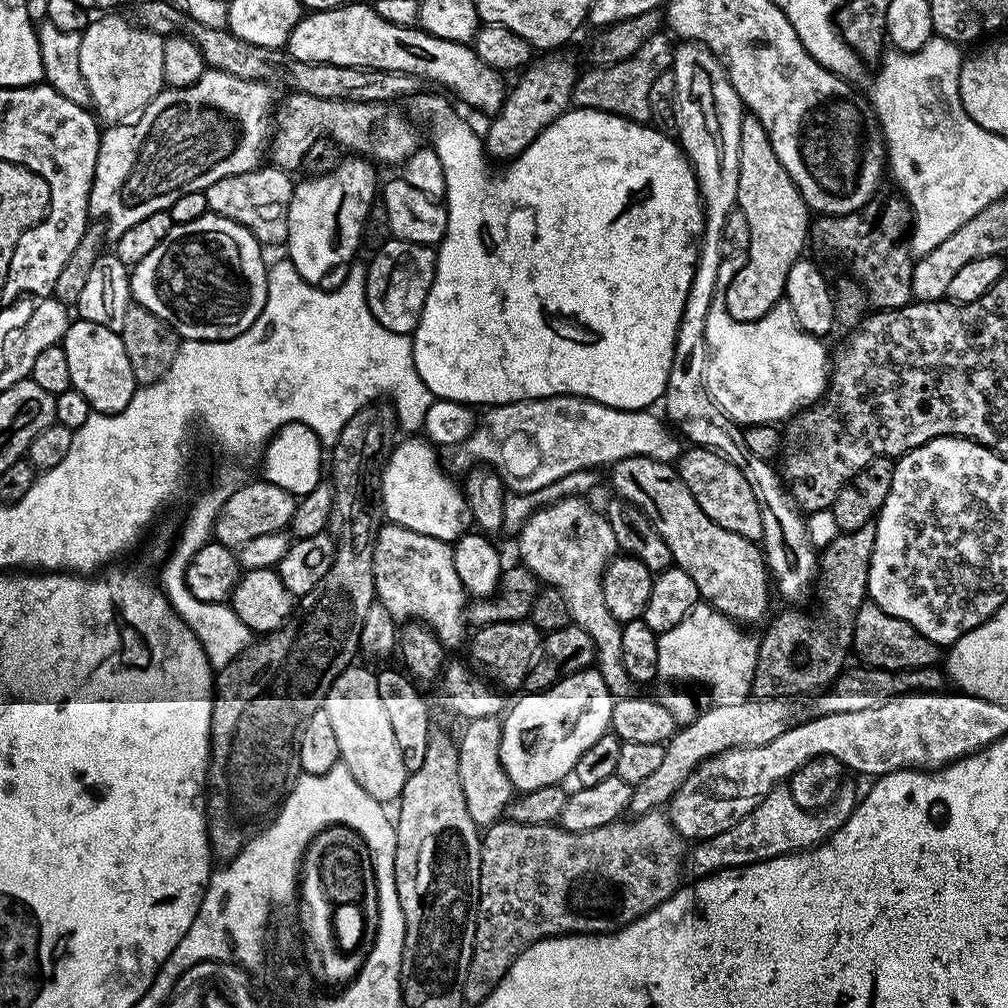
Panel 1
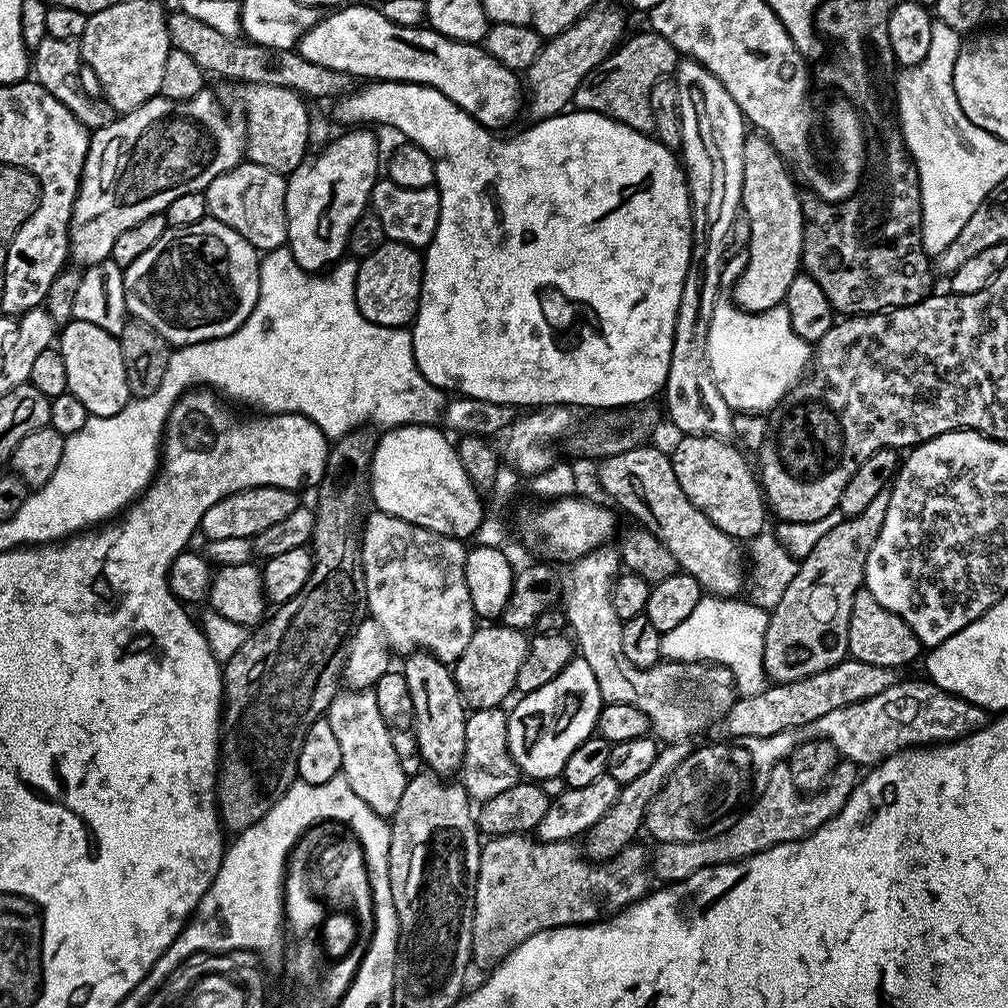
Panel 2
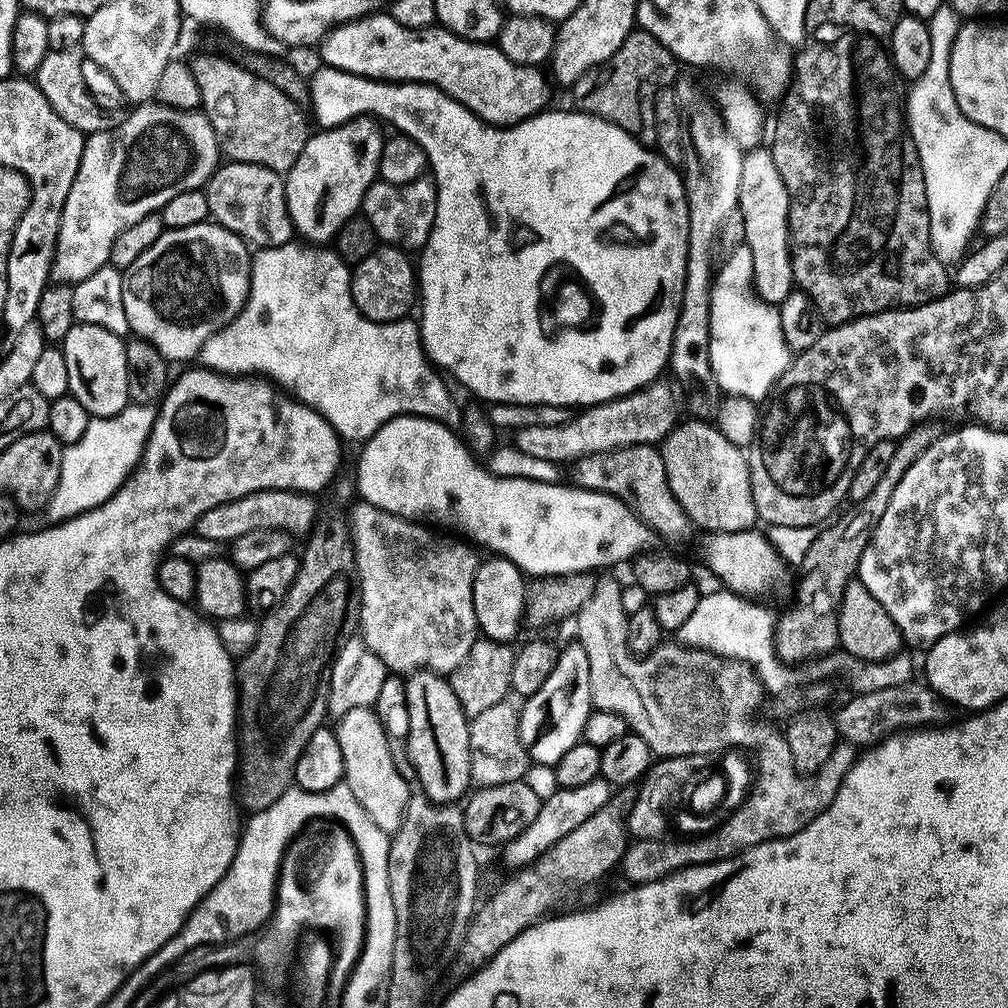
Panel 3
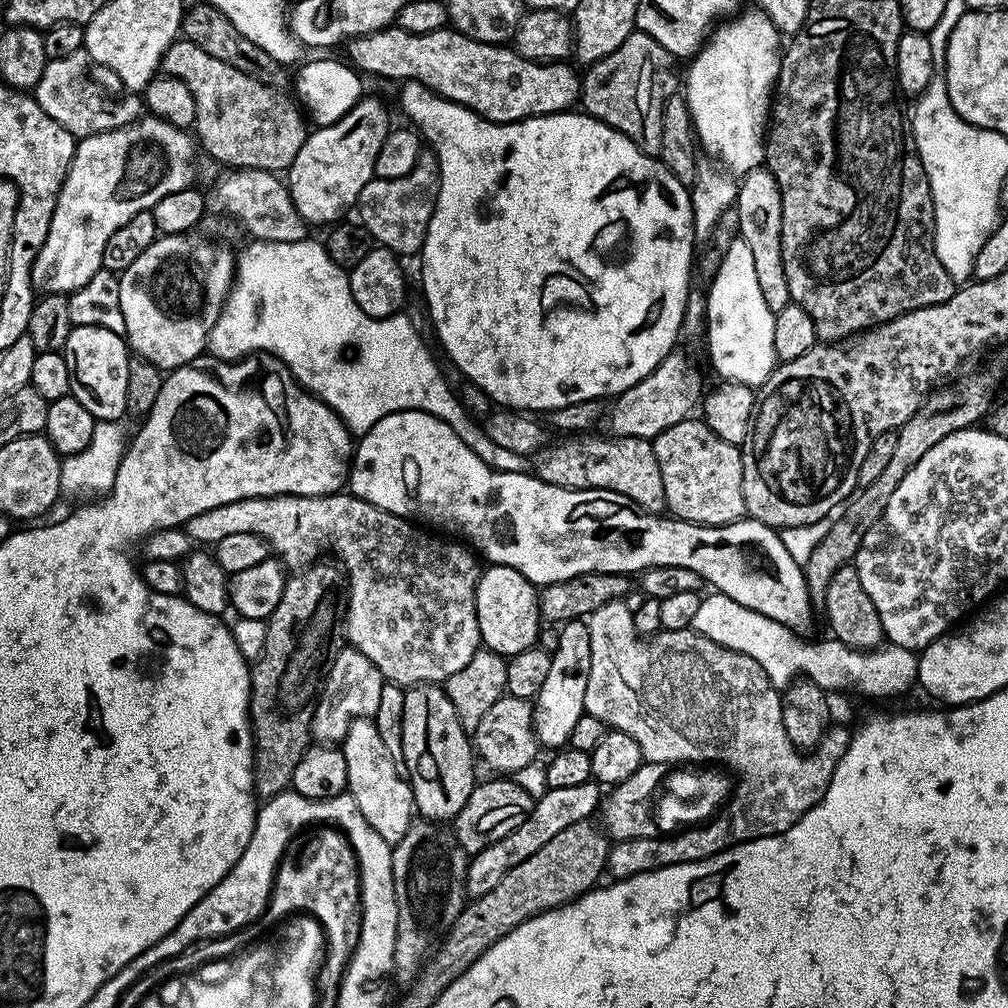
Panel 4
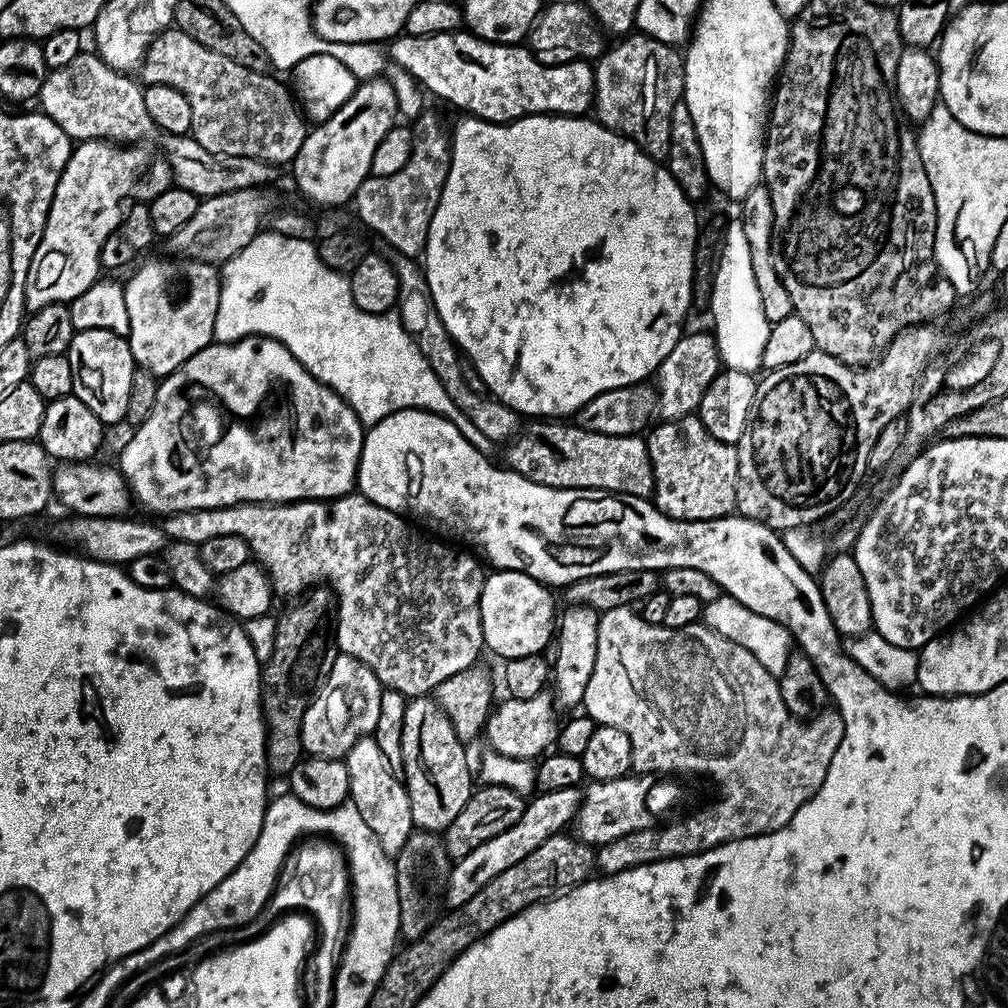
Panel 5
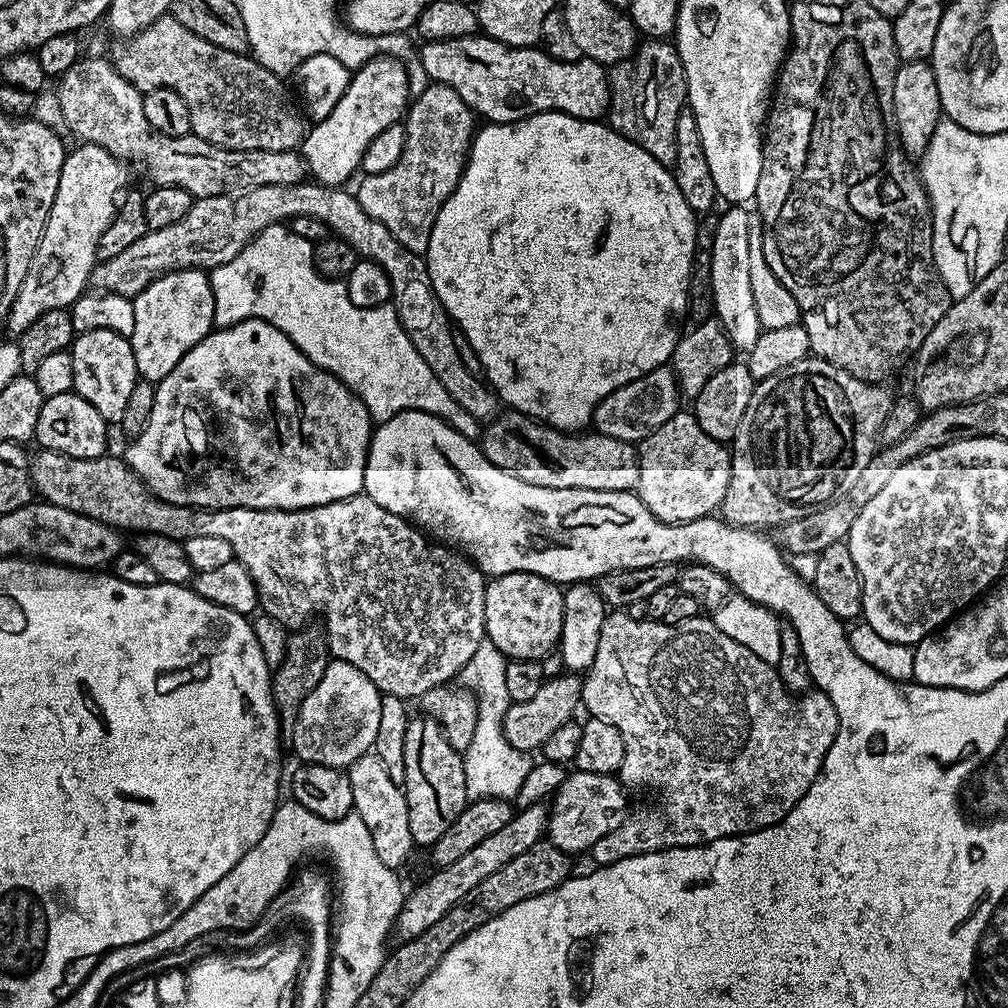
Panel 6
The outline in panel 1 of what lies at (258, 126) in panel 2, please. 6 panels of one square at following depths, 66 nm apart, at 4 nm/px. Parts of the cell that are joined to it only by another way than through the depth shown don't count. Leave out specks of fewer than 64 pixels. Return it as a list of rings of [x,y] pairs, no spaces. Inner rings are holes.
[[[293,91],[288,101],[280,108],[280,133],[276,136],[276,141],[271,141],[272,160],[271,167],[280,168],[289,174],[295,173],[295,168],[301,167],[304,155],[310,149],[310,144],[319,136],[325,135],[340,147],[343,151],[352,151],[353,155],[370,158],[374,156],[378,160],[385,160],[388,164],[401,165],[410,154],[417,151],[420,141],[412,126],[413,121],[407,116],[402,116],[396,109],[387,102],[356,102],[340,99],[320,99],[306,93]]]

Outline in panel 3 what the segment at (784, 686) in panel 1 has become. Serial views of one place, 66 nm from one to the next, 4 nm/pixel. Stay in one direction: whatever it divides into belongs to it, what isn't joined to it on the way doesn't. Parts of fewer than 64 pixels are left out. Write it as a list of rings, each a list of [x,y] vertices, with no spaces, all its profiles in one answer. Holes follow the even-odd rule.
[[[925,422],[923,424],[916,425],[915,428],[912,428],[905,434],[901,436],[899,440],[896,441],[896,449],[894,450],[894,458],[890,461],[890,467],[884,471],[882,474],[881,480],[875,484],[874,490],[866,498],[855,501],[851,506],[852,508],[845,507],[841,514],[841,517],[838,518],[838,522],[834,523],[830,529],[822,527],[821,533],[818,534],[818,538],[815,539],[810,545],[810,550],[806,551],[806,556],[802,562],[798,565],[798,572],[800,572],[800,581],[796,584],[796,597],[792,600],[792,605],[785,610],[784,613],[779,613],[778,619],[776,621],[776,656],[780,659],[781,662],[789,666],[803,666],[813,660],[819,660],[821,656],[829,656],[831,652],[837,651],[840,648],[840,639],[838,638],[838,610],[840,609],[840,603],[842,602],[842,594],[846,590],[846,586],[851,580],[859,573],[860,571],[860,559],[862,558],[862,550],[866,550],[866,546],[870,542],[872,537],[872,531],[874,526],[878,526],[878,518],[882,518],[882,513],[885,512],[887,504],[890,503],[890,498],[894,494],[894,486],[898,486],[898,482],[902,482],[902,474],[906,474],[906,470],[910,470],[910,466],[914,466],[914,462],[923,452],[936,440],[939,440],[942,432],[941,429],[935,428],[935,423]]]

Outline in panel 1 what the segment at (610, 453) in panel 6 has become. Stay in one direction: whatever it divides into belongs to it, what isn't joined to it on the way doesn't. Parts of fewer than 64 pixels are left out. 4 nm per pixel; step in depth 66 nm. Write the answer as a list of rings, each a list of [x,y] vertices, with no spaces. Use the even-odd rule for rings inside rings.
[[[631,456],[611,465],[610,472],[612,488],[616,491],[613,493],[650,518],[654,530],[670,546],[675,567],[686,570],[694,578],[703,603],[741,626],[756,624],[769,615],[770,573],[761,545],[742,538],[742,534],[727,532],[718,522],[706,518],[702,506],[694,502],[694,494],[686,490],[686,482],[682,482],[672,464],[649,456]]]

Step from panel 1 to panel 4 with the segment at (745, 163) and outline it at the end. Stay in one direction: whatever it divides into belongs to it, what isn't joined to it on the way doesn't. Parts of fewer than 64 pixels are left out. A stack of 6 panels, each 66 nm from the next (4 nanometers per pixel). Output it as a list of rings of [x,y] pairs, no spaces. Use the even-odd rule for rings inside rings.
[[[761,166],[752,172],[747,172],[739,181],[736,190],[734,213],[740,219],[739,239],[750,246],[754,253],[754,270],[758,274],[758,287],[762,289],[762,298],[766,298],[766,306],[771,312],[781,312],[790,303],[790,286],[786,286],[786,270],[782,266],[782,194],[778,190],[778,182],[767,167]]]

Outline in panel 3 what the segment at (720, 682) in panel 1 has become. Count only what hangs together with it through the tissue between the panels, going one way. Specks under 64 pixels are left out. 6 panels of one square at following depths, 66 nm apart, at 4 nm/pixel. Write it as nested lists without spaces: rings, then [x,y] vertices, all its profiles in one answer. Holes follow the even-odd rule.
[[[719,590],[720,592],[712,592],[709,594],[701,595],[700,601],[698,602],[698,606],[694,610],[694,614],[690,614],[690,619],[683,624],[683,626],[680,627],[680,631],[678,633],[678,640],[681,644],[688,645],[689,648],[701,648],[702,650],[706,650],[707,652],[713,652],[714,654],[718,654],[719,656],[728,656],[731,658],[731,660],[740,660],[744,664],[751,664],[755,674],[758,679],[760,679],[761,684],[764,685],[765,689],[769,693],[776,692],[775,694],[783,694],[797,686],[803,685],[805,681],[808,682],[820,682],[823,681],[825,678],[832,678],[828,676],[836,676],[840,672],[840,676],[844,680],[849,680],[850,683],[852,683],[852,692],[859,694],[862,692],[873,692],[874,690],[890,690],[890,686],[902,686],[903,684],[910,684],[913,683],[914,676],[912,676],[912,660],[908,656],[904,656],[905,654],[897,654],[894,656],[891,656],[890,658],[886,658],[885,660],[879,660],[878,662],[870,662],[869,660],[859,660],[858,658],[854,658],[852,655],[850,655],[849,652],[845,652],[843,650],[837,650],[835,652],[831,652],[829,656],[821,656],[819,660],[813,660],[805,665],[803,667],[796,666],[792,667],[789,666],[778,659],[776,656],[776,621],[777,617],[774,615],[772,616],[772,612],[768,608],[763,608],[762,605],[760,605],[760,602],[757,602],[755,599],[752,598],[741,598],[737,593],[735,592],[729,592],[727,590]]]

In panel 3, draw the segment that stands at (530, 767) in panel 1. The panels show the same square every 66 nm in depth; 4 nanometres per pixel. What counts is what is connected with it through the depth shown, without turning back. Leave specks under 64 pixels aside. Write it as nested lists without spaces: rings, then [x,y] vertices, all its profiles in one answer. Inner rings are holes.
[[[579,642],[571,643],[559,649],[554,670],[550,670],[550,678],[542,682],[542,690],[527,697],[523,701],[524,708],[522,704],[519,709],[522,746],[532,764],[555,766],[570,746],[581,743],[586,718],[594,710],[590,694],[590,658],[586,658],[586,650]]]

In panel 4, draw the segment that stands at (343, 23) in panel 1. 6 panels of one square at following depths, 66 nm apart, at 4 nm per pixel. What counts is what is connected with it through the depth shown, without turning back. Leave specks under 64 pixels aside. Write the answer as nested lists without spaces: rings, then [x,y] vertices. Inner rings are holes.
[[[389,26],[380,32],[371,32],[368,36],[349,39],[347,48],[353,60],[351,63],[363,73],[373,72],[376,76],[389,76],[392,80],[400,80],[399,82],[423,84],[425,88],[432,89],[438,95],[496,124],[513,124],[515,120],[527,120],[530,116],[550,116],[553,112],[567,112],[580,99],[582,76],[568,62],[523,60],[511,47],[483,44],[465,33],[449,30],[447,27],[430,34],[410,34],[401,28]]]

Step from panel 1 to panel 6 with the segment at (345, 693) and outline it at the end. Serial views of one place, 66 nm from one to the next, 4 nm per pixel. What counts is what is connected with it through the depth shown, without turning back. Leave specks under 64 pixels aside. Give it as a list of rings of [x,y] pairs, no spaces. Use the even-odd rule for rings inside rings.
[[[374,754],[358,758],[358,762],[347,769],[347,774],[354,790],[354,810],[362,818],[362,822],[366,822],[370,838],[374,838],[374,850],[378,853],[378,859],[386,866],[403,869],[408,855],[414,851],[410,834],[410,810],[403,787],[391,780],[390,774],[386,774],[386,766],[382,766],[382,762]]]

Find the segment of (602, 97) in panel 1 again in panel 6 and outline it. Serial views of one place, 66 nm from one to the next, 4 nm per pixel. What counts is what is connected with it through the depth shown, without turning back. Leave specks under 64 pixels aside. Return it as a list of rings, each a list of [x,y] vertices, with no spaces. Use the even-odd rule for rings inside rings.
[[[648,38],[637,43],[635,52],[625,60],[607,69],[608,73],[608,111],[607,123],[618,134],[625,136],[630,142],[642,146],[650,158],[659,164],[671,166],[676,161],[676,123],[678,114],[686,107],[688,83],[684,77],[682,58],[676,52],[675,43],[664,38]]]

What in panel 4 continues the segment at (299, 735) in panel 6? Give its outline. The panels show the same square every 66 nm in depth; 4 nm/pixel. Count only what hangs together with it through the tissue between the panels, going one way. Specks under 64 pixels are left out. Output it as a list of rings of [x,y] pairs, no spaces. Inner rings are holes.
[[[345,646],[334,658],[334,666],[324,679],[324,688],[316,701],[314,718],[312,719],[312,735],[319,743],[339,745],[346,738],[350,726],[356,720],[375,717],[378,710],[378,698],[382,698],[385,686],[384,675],[357,648]]]

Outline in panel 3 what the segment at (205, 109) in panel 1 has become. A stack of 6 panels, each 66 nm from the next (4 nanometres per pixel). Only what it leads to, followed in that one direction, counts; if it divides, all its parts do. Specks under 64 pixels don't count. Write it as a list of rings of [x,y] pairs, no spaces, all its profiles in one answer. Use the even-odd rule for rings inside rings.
[[[145,102],[131,109],[132,113],[125,118],[124,121],[117,123],[115,126],[107,128],[105,132],[91,133],[84,141],[84,149],[82,150],[82,162],[78,166],[78,174],[74,174],[74,186],[70,186],[70,194],[66,194],[66,202],[62,210],[62,222],[58,226],[58,238],[56,239],[56,253],[52,259],[52,275],[51,279],[58,284],[66,284],[75,286],[80,281],[90,278],[90,274],[94,274],[94,270],[105,267],[110,258],[110,246],[114,246],[114,238],[122,230],[126,230],[126,226],[134,226],[134,222],[142,222],[142,218],[159,213],[162,206],[166,206],[166,202],[170,202],[177,194],[182,194],[185,190],[201,189],[208,181],[212,173],[219,167],[222,156],[219,148],[219,140],[216,131],[210,126],[210,122],[205,118],[204,113],[197,111],[180,111],[174,110],[165,104],[155,102]]]

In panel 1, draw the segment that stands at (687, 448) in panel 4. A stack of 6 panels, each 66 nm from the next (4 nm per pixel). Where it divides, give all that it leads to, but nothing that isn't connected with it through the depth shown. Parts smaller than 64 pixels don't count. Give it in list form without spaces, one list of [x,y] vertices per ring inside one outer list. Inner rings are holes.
[[[692,446],[681,455],[678,471],[682,482],[686,482],[686,490],[694,494],[694,502],[702,506],[706,518],[718,522],[718,526],[722,526],[727,532],[742,534],[742,538],[747,540],[763,541],[762,510],[758,510],[758,498],[754,498],[754,490],[750,490],[738,466],[708,448]]]

